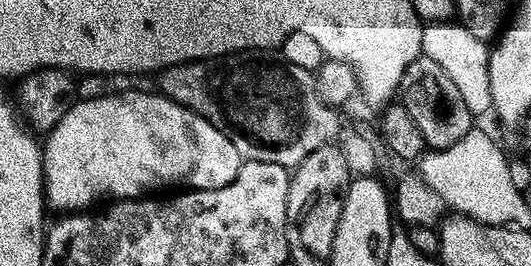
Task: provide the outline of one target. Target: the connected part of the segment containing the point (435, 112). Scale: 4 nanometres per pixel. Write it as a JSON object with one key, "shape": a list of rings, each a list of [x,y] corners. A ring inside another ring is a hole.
{"shape":[[[424,55],[410,62],[404,71],[402,85],[402,103],[410,118],[414,118],[414,126],[418,126],[418,134],[422,134],[425,145],[429,149],[439,150],[454,146],[467,132],[473,131],[474,117],[472,111],[462,102],[462,94],[458,94],[458,86],[450,82],[450,74]]]}

